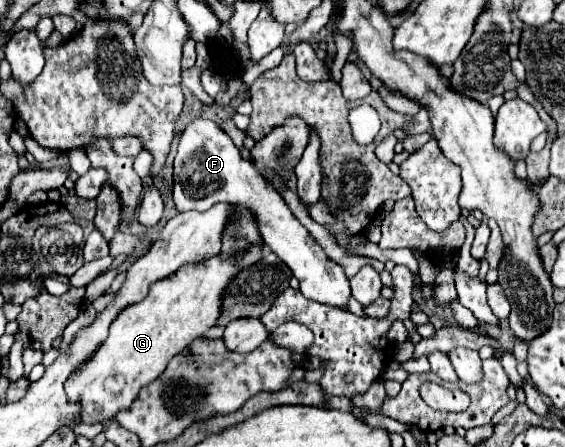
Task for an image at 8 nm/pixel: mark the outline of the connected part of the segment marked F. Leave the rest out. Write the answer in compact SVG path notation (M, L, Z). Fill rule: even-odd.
M194 119L180 135L178 151L174 157L174 203L182 211L208 211L216 203L244 203L256 217L260 235L264 243L278 255L300 281L300 291L304 297L316 303L332 307L348 307L350 283L340 265L328 259L324 249L316 239L300 225L292 215L284 199L276 193L272 185L252 167L250 161L244 161L238 147L232 139L220 129L218 123L208 119Z

